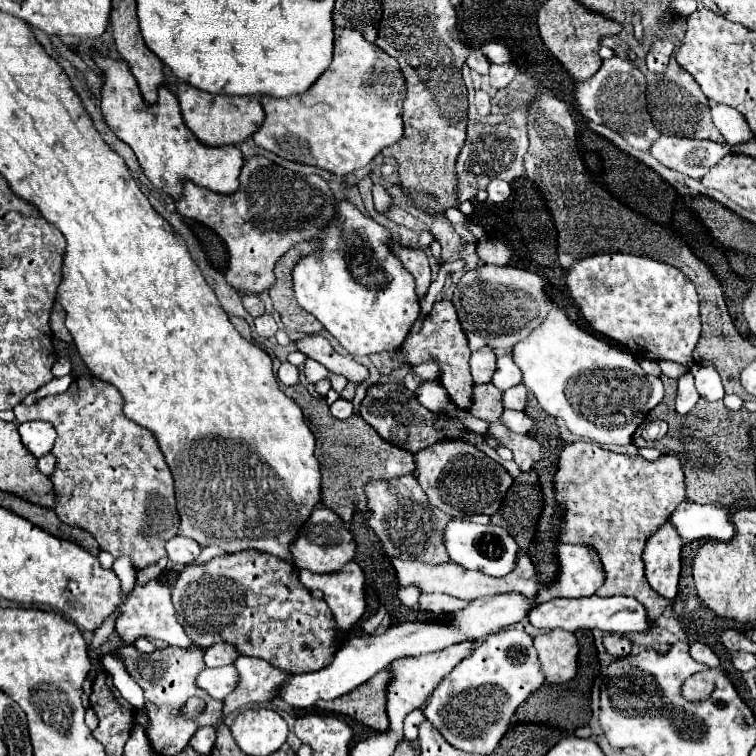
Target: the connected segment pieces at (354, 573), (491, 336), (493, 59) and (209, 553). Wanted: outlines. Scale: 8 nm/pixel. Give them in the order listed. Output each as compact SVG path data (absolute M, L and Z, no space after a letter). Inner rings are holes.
M354 561L346 563L346 567L342 567L342 571L334 571L334 575L316 575L310 571L300 571L300 581L306 589L314 591L320 589L324 593L324 601L328 603L334 621L336 621L336 635L338 641L342 643L350 631L350 627L364 615L366 611L366 599L364 599L364 589L366 589L366 573L362 571L362 567Z
M480 265L474 271L466 271L454 287L452 303L472 351L484 345L490 345L496 351L510 351L544 321L552 305L538 275L508 265Z
M484 45L482 53L488 57L490 63L496 63L496 65L510 61L510 51L504 45Z
M204 547L202 553L200 553L200 557L198 557L194 563L190 563L190 565L202 565L202 563L210 561L210 559L216 557L216 555L226 555L226 551L220 549L220 547Z

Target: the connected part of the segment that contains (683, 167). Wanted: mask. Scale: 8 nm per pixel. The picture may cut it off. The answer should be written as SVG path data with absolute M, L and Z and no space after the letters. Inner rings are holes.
M662 135L658 141L654 141L650 153L668 169L700 179L706 175L710 167L714 167L730 151L692 151L690 139Z

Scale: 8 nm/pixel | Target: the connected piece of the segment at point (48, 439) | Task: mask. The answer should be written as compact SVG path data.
M28 421L28 423L18 425L18 431L20 431L24 447L34 457L42 457L42 455L50 453L54 439L56 439L56 431L54 431L54 427L50 427L50 423Z

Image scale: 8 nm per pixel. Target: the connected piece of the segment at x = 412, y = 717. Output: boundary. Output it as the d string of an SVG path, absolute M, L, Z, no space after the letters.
M416 709L416 711L412 711L408 717L406 717L406 721L404 721L404 739L406 741L416 741L418 739L418 725L424 721L424 713L420 711L420 709Z

